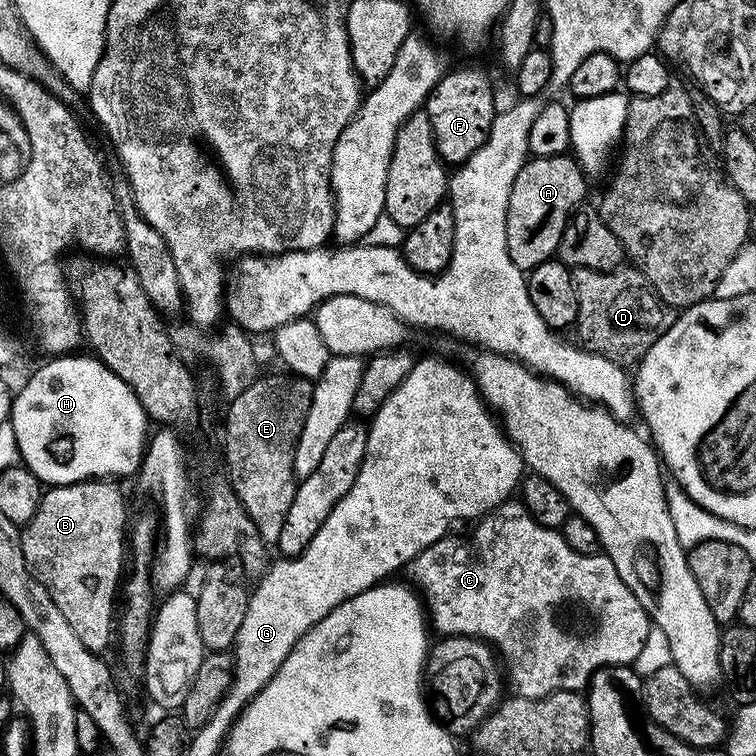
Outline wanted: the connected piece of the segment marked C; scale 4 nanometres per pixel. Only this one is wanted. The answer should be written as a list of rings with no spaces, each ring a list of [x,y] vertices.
[[[505,502],[493,508],[487,516],[483,517],[475,525],[476,528],[463,540],[457,534],[449,534],[442,537],[438,542],[426,546],[416,557],[406,565],[407,579],[414,585],[415,591],[422,597],[423,607],[426,609],[427,619],[431,627],[440,631],[441,637],[445,636],[472,636],[476,640],[487,640],[498,653],[503,667],[506,669],[506,680],[513,684],[515,695],[526,698],[542,698],[551,692],[580,692],[587,689],[592,674],[599,668],[605,666],[628,666],[640,656],[644,643],[648,640],[648,628],[650,632],[650,621],[648,611],[641,606],[638,598],[618,578],[618,570],[614,570],[614,562],[606,555],[583,556],[570,546],[566,546],[563,536],[555,528],[547,528],[538,523],[537,520],[524,508],[523,503]]]

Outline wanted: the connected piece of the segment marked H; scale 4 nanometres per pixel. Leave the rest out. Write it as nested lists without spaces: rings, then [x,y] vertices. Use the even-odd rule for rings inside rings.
[[[60,354],[55,358],[48,358],[44,365],[21,386],[12,398],[12,414],[10,423],[14,430],[14,438],[16,445],[20,451],[20,460],[23,467],[29,468],[37,478],[41,485],[55,486],[57,484],[77,484],[83,480],[91,480],[93,478],[121,478],[120,476],[135,477],[140,471],[140,461],[144,458],[144,450],[150,439],[150,421],[147,412],[145,412],[142,402],[138,402],[138,398],[134,394],[134,390],[130,390],[130,386],[126,386],[126,382],[122,382],[122,378],[118,378],[118,374],[114,374],[101,362],[97,360],[95,355],[80,356],[81,354]]]

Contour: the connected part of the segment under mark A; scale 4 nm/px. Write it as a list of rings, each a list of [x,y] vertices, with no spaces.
[[[571,155],[537,156],[525,160],[522,170],[518,170],[518,178],[514,178],[514,186],[510,186],[510,206],[506,210],[506,250],[510,250],[510,262],[514,262],[514,266],[531,270],[543,260],[556,256],[556,248],[573,212],[583,205],[580,203],[584,200],[587,182],[584,169]]]

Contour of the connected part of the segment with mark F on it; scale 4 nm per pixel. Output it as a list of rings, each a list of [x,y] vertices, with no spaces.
[[[456,68],[445,71],[434,90],[428,95],[422,109],[430,118],[430,130],[441,160],[448,166],[464,164],[478,146],[486,142],[490,126],[498,111],[492,80],[484,68]]]

